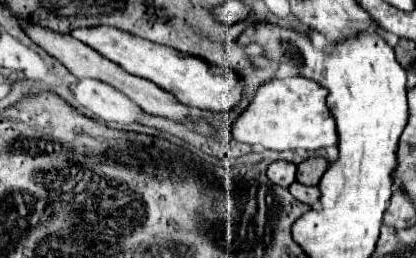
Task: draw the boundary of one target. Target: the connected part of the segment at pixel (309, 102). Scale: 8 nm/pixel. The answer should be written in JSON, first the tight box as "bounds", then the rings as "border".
{"bounds":[234,77,338,151],"border":[[[306,77],[274,79],[262,85],[248,107],[248,111],[234,123],[234,139],[252,147],[264,147],[274,151],[306,149],[318,151],[338,145],[336,121],[326,105],[328,89]]]}

